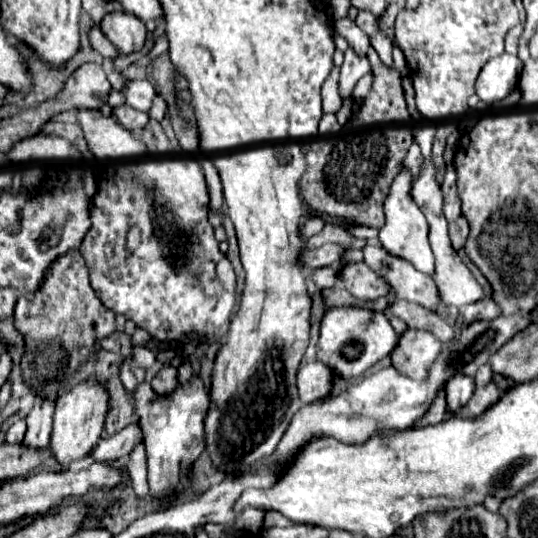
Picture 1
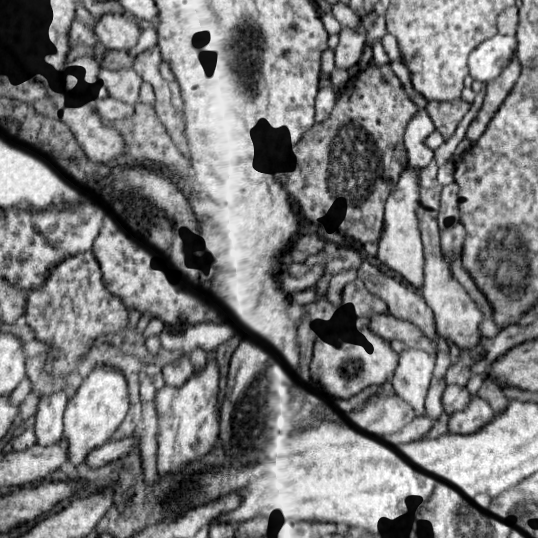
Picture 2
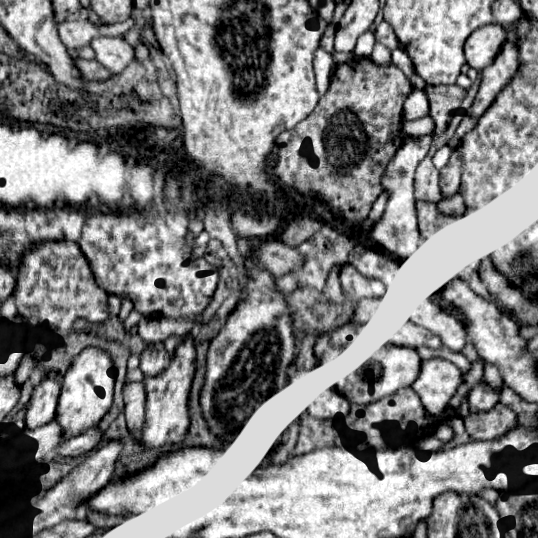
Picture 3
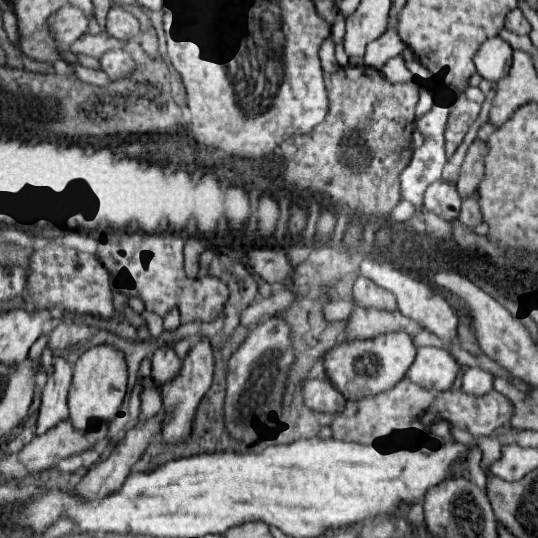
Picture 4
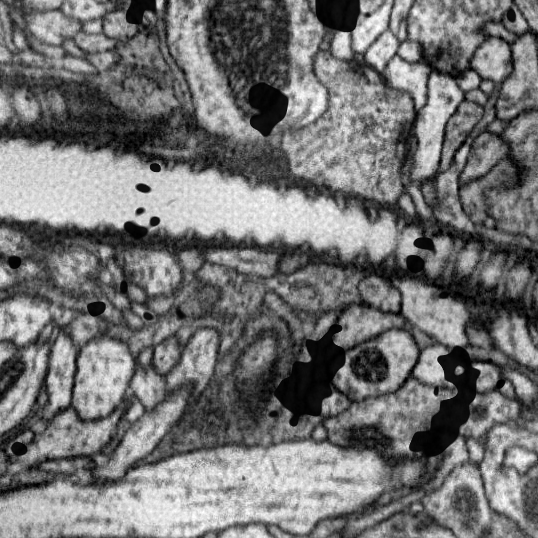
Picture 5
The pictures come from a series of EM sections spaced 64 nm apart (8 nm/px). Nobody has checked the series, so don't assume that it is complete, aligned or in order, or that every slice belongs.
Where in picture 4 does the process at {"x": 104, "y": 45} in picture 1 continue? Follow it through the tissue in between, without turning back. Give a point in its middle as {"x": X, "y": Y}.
{"x": 69, "y": 23}

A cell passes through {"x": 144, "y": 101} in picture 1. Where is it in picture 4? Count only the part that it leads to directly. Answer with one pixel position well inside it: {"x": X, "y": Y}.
{"x": 116, "y": 64}

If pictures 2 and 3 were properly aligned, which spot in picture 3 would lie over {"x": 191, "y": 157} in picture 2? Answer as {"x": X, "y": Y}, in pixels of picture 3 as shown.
{"x": 188, "y": 133}

